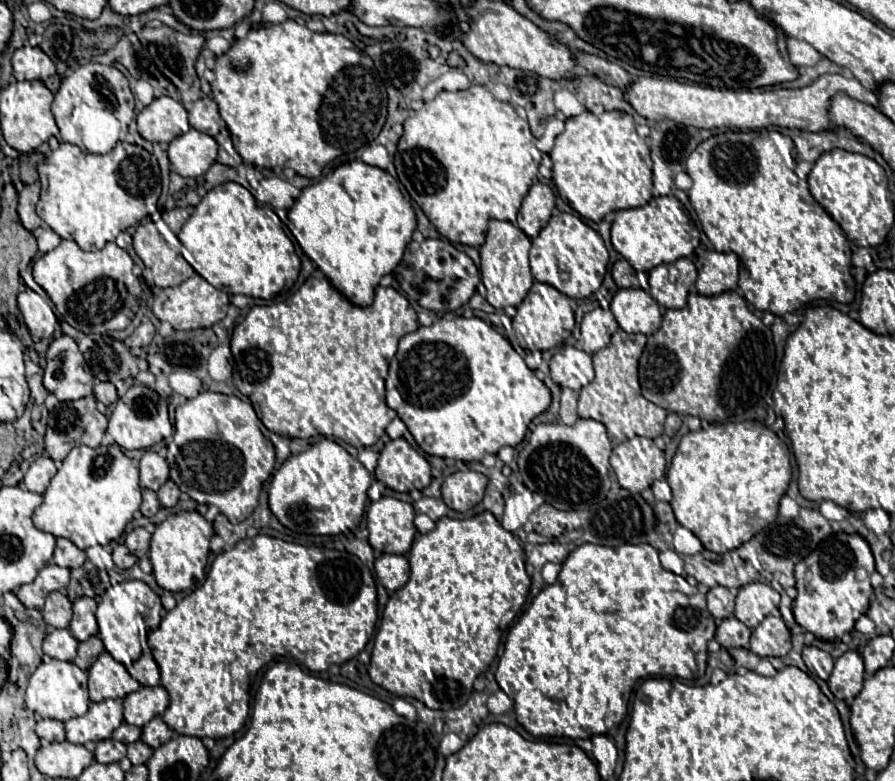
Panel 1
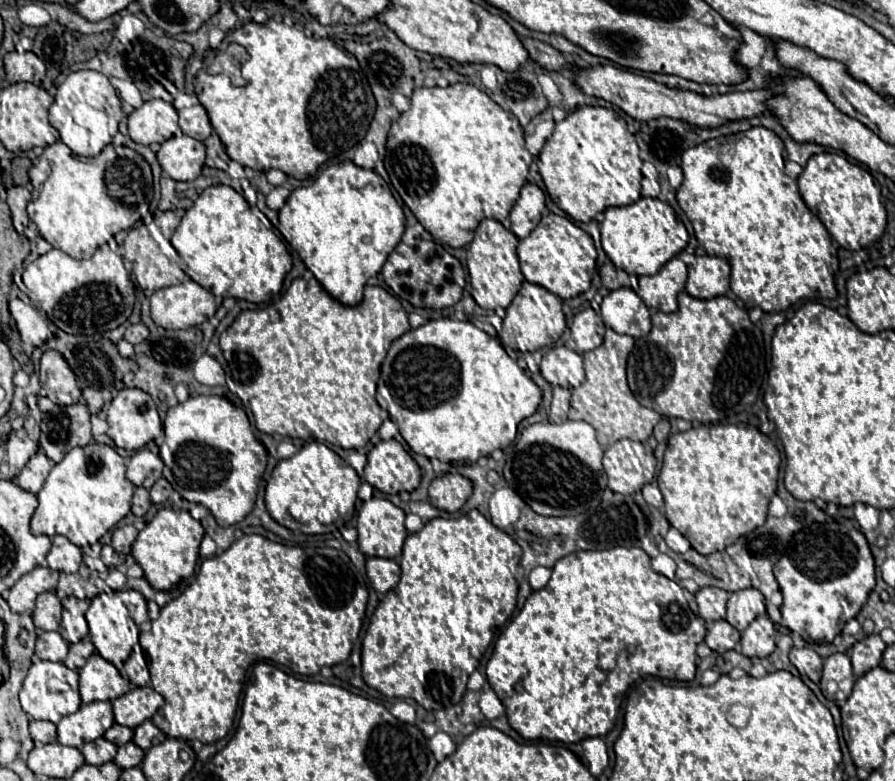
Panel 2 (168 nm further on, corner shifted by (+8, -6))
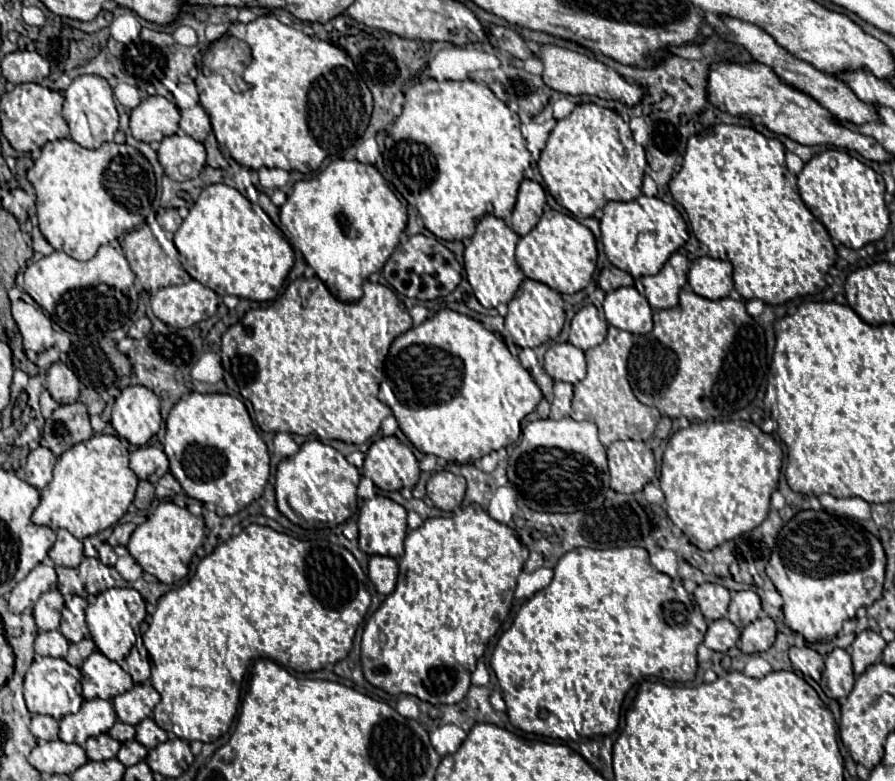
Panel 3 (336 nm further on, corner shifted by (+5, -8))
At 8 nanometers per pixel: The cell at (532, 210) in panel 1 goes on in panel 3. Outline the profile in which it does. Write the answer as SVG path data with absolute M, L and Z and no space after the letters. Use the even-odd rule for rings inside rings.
M524 179L518 189L518 201L512 211L512 229L518 235L528 235L532 227L538 223L542 215L542 207L546 203L546 191L530 179Z

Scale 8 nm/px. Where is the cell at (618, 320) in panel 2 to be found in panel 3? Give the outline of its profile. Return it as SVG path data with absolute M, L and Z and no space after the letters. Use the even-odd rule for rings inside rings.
M620 287L606 293L604 315L616 329L636 335L652 331L652 309L636 287Z

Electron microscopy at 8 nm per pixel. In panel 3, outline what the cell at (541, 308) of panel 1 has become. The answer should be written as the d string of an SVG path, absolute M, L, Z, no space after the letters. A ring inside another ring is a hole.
M524 279L514 299L508 303L508 312L504 317L505 328L509 331L514 343L522 348L532 348L556 339L564 327L564 301L562 295L548 285L532 279Z

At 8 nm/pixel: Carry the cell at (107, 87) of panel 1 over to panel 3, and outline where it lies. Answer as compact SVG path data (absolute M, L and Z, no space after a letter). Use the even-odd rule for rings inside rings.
M80 75L64 91L62 117L70 127L70 139L86 149L98 149L102 143L112 142L118 131L119 114L114 105L114 93L106 79L98 75Z

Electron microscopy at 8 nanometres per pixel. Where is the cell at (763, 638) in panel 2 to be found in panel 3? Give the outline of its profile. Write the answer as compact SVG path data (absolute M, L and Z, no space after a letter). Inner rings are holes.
M760 617L754 623L750 623L740 637L740 651L754 653L754 651L766 651L776 639L776 625L770 617Z

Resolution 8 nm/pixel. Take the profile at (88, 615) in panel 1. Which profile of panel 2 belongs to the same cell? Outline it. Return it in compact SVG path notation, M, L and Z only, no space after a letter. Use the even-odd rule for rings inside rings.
M77 597L63 599L63 621L61 621L59 633L61 633L61 637L65 637L67 643L77 643L89 633L87 621L85 621L87 607L89 607L89 603L81 601Z

